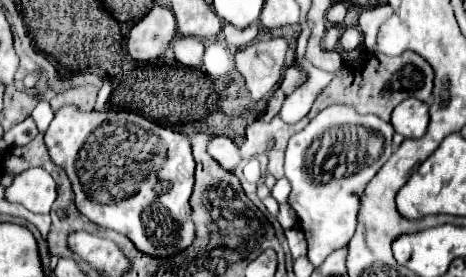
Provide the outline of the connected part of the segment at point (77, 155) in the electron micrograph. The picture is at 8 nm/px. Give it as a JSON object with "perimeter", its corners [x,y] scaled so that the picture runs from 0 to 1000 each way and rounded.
{"perimeter":[[[137,379],[116,408],[99,473],[99,523],[112,581],[146,625],[159,668],[163,747],[206,812],[270,848],[300,906],[330,928],[378,921],[416,870],[403,740],[416,668],[416,574],[399,487],[343,458],[283,401],[172,401],[163,379]]]}

